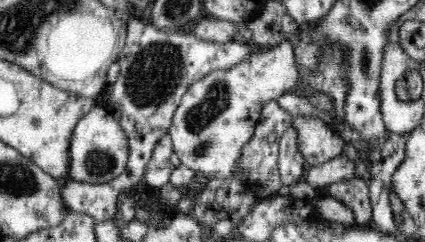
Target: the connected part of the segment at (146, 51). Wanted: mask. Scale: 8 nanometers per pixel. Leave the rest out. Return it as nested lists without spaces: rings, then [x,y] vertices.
[[[147,19],[129,20],[124,50],[107,70],[104,86],[104,91],[109,94],[106,108],[126,134],[128,157],[125,170],[101,185],[76,182],[71,178],[61,180],[60,201],[66,212],[86,214],[97,223],[118,219],[118,197],[143,180],[153,149],[161,136],[168,134],[173,114],[189,86],[209,71],[228,69],[262,50],[255,44],[247,45],[239,40],[217,43],[202,40],[195,33],[162,31]]]

